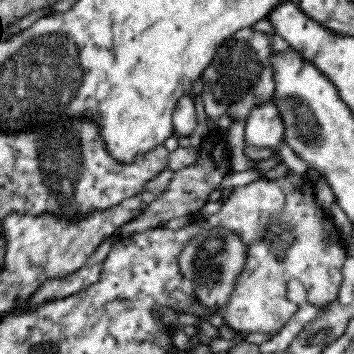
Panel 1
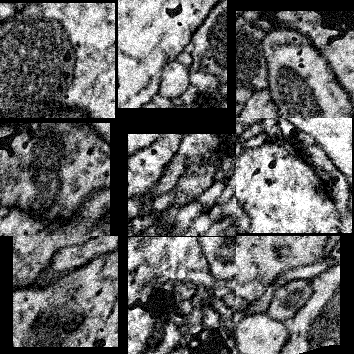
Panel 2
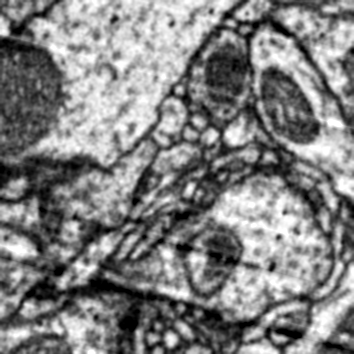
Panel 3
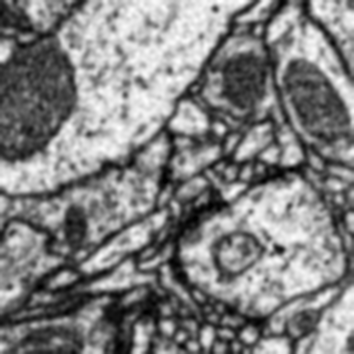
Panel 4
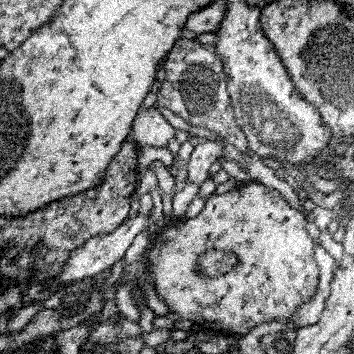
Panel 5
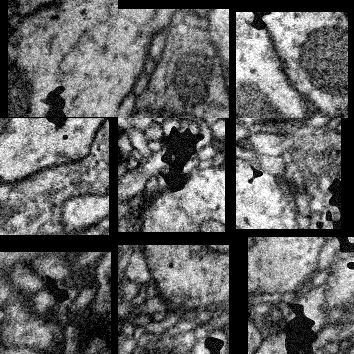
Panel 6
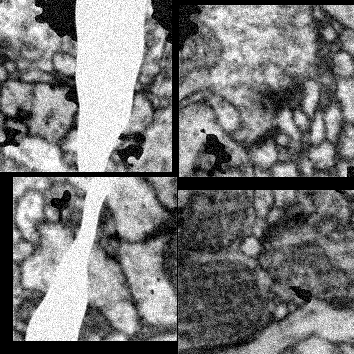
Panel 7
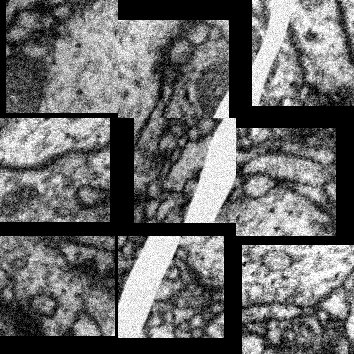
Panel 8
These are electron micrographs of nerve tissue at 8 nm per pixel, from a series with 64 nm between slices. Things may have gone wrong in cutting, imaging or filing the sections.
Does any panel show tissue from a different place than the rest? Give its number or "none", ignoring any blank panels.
7

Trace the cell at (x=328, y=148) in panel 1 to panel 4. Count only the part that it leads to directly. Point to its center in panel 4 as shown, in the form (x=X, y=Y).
(x=328, y=107)

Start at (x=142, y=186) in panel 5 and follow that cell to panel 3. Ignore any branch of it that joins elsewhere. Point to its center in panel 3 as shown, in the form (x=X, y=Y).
(x=182, y=156)

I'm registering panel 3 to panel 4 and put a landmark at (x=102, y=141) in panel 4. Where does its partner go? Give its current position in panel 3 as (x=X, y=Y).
(x=89, y=150)

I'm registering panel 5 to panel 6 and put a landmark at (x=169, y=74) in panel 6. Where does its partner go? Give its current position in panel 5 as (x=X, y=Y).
(x=175, y=87)

